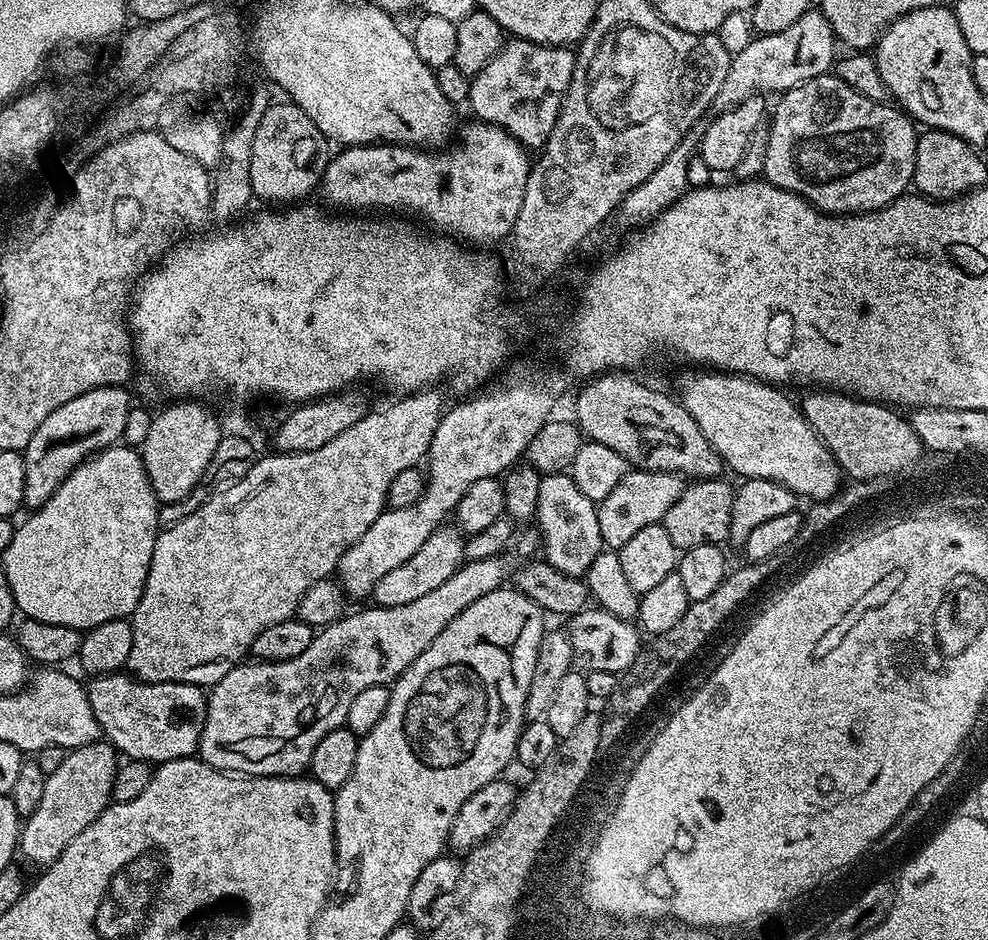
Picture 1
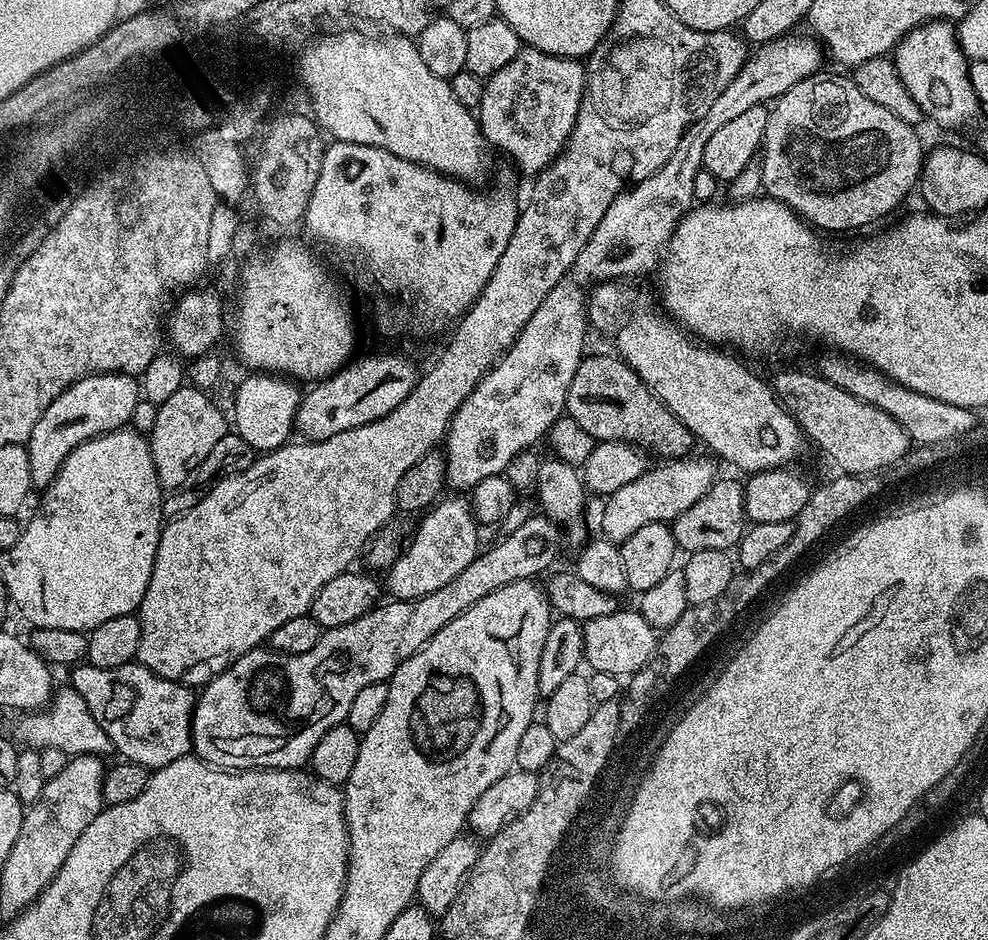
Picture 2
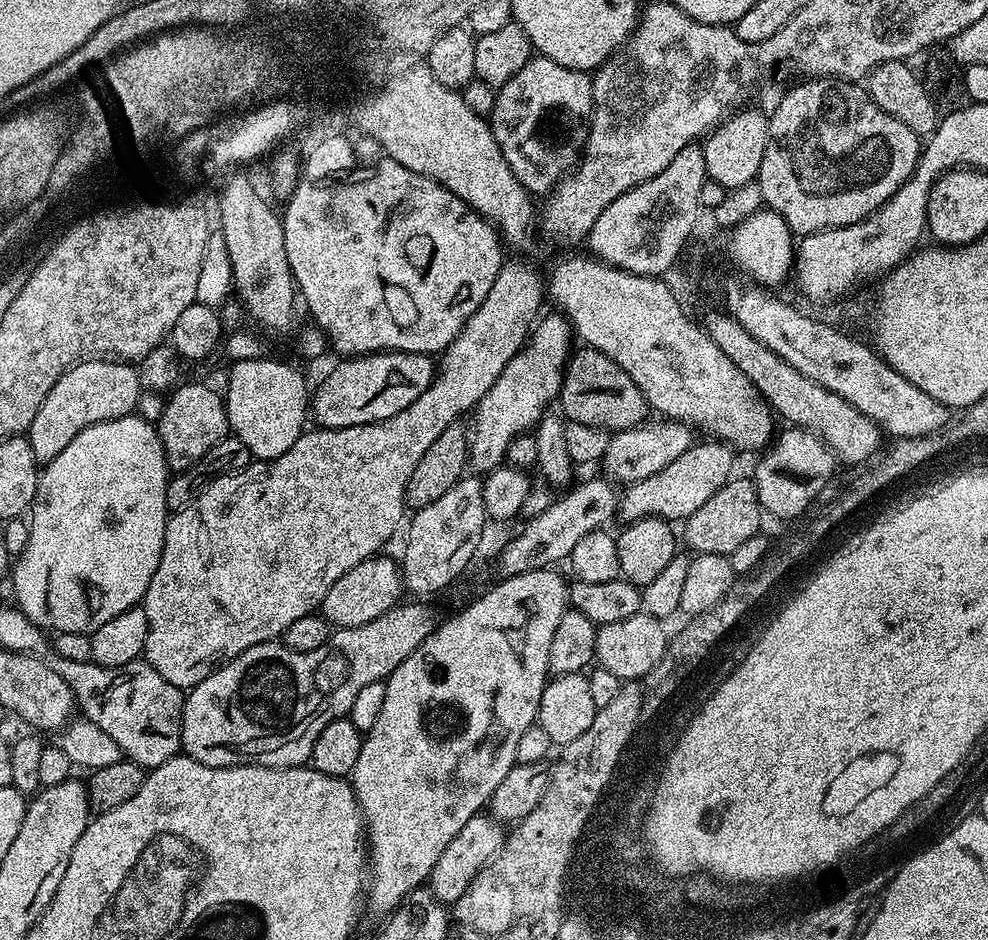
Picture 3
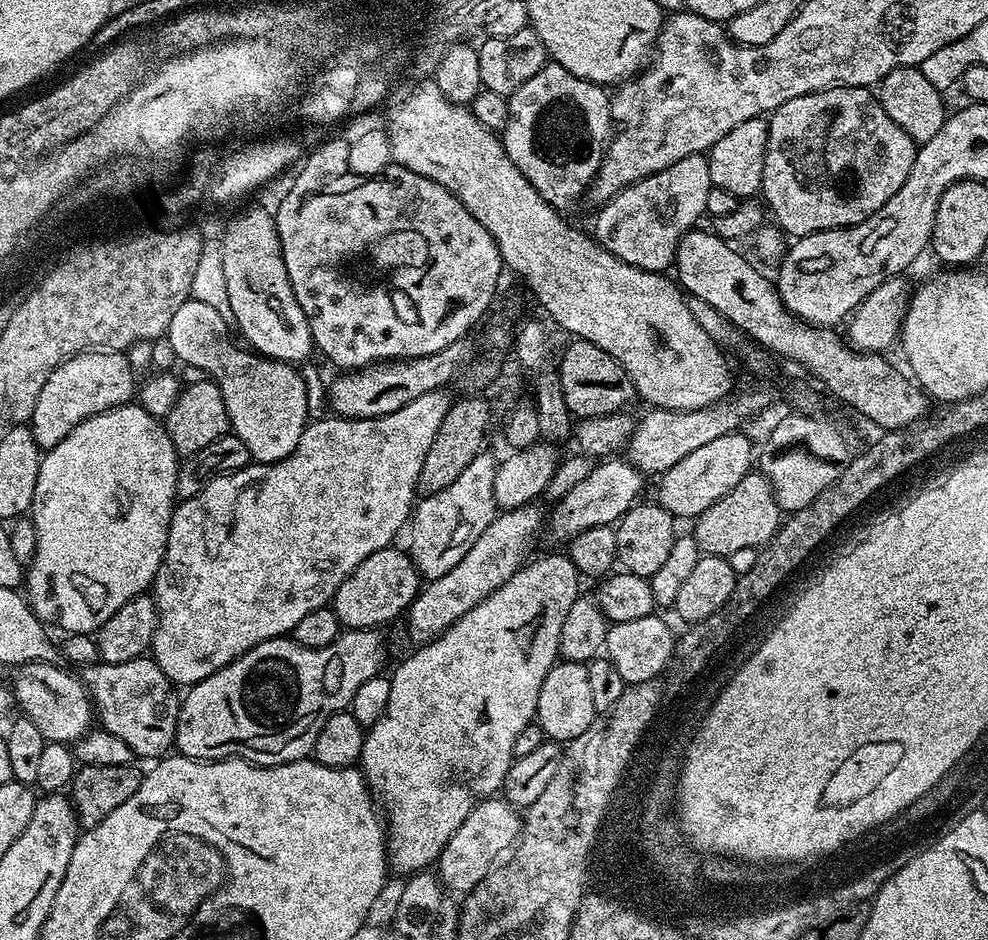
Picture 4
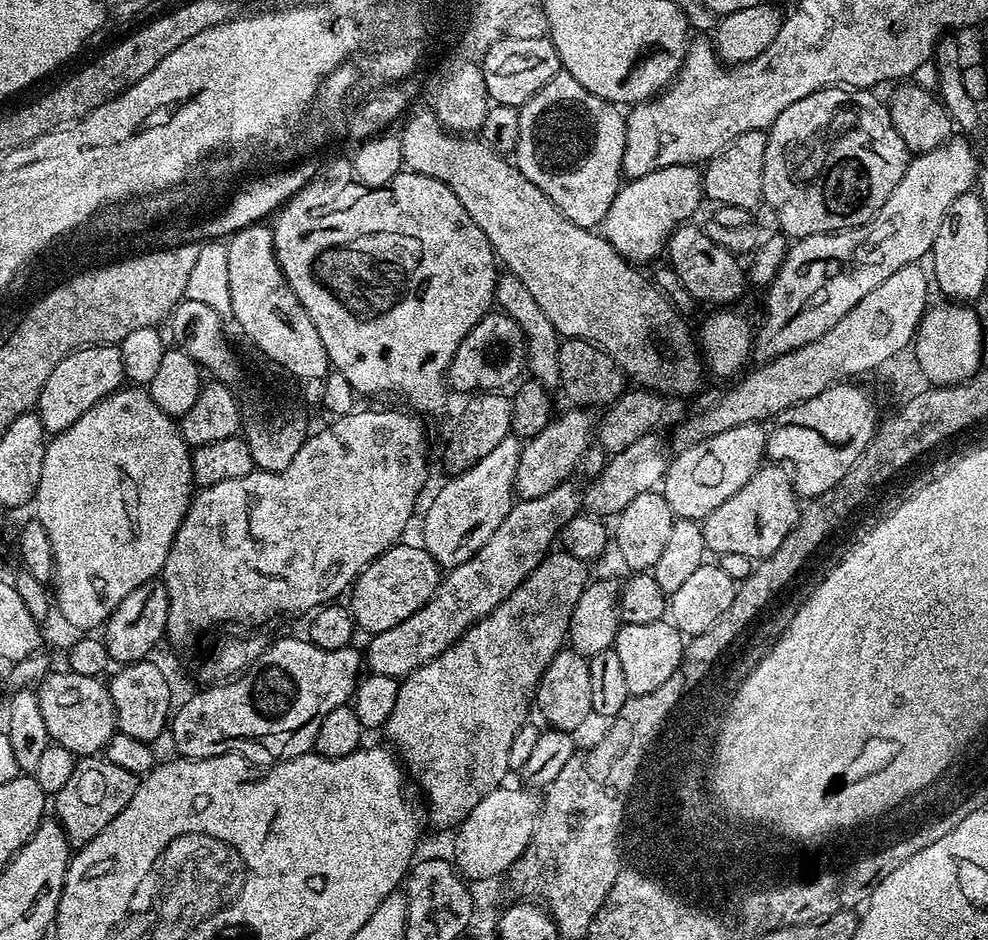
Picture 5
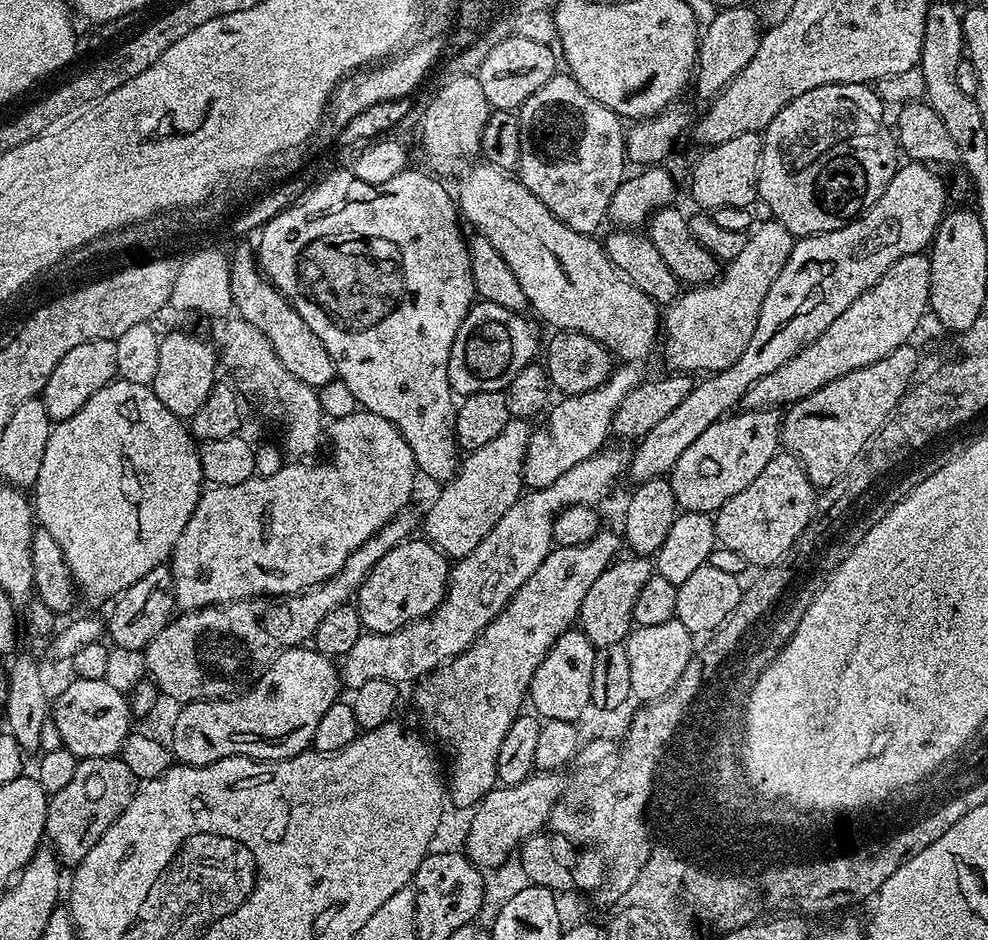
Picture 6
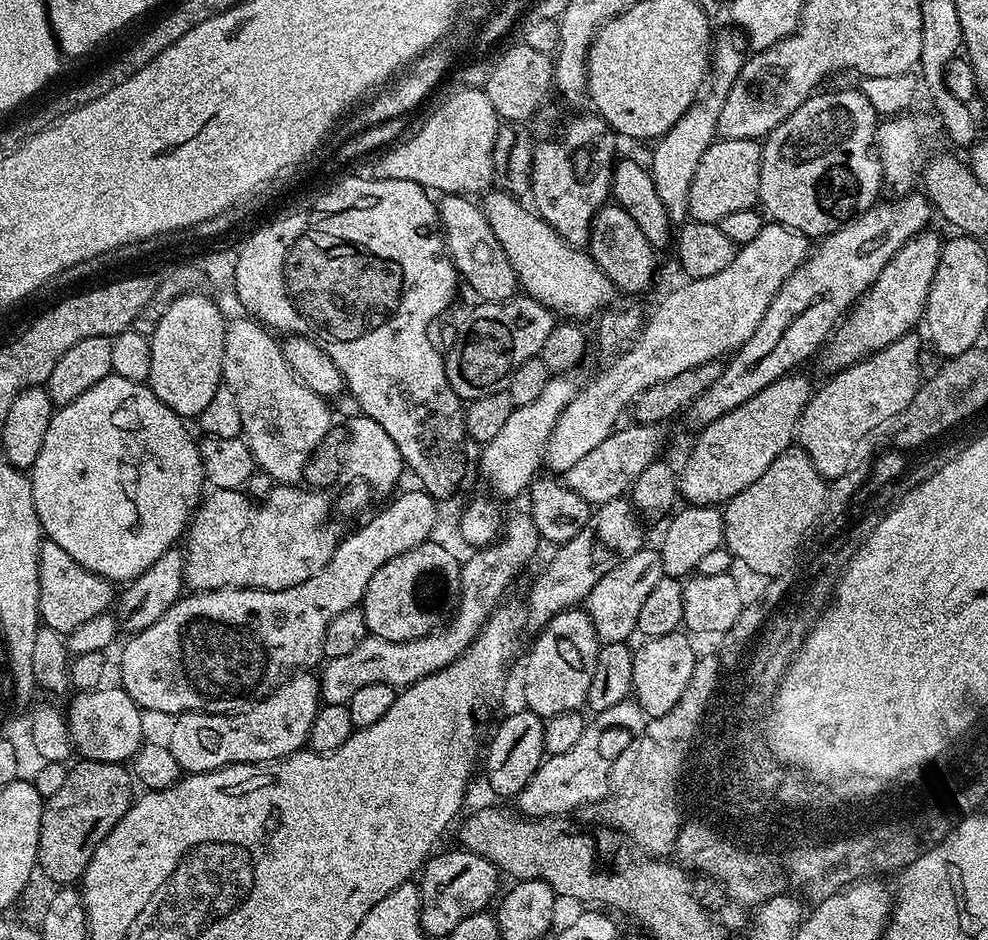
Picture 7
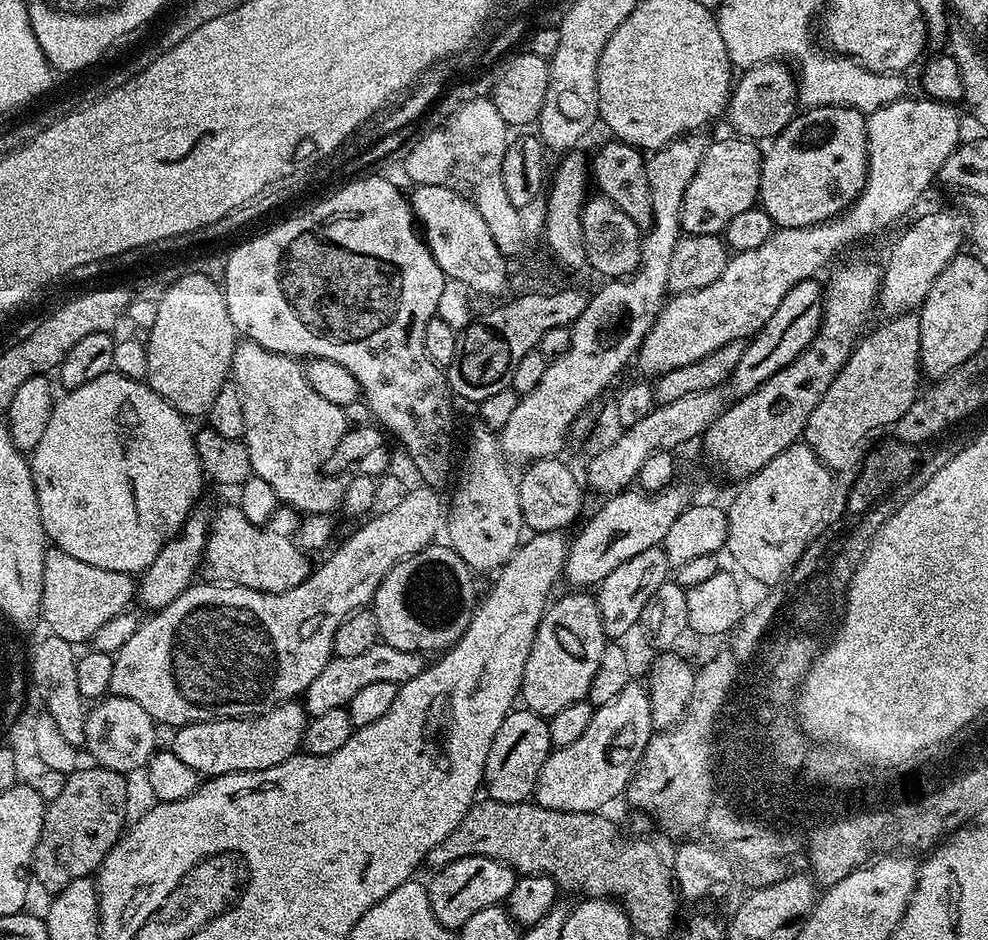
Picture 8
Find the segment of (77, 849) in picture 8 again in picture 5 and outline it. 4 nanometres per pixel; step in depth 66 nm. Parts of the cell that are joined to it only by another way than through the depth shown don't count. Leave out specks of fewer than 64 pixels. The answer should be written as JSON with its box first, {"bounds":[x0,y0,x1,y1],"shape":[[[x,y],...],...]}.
{"bounds":[54,755,138,846],"shape":[[[103,755],[85,756],[77,759],[74,774],[66,781],[62,790],[54,793],[56,800],[55,819],[60,821],[62,830],[66,834],[69,845],[83,846],[98,838],[122,810],[134,798],[138,777],[130,770],[122,770],[122,766],[114,766]]]}

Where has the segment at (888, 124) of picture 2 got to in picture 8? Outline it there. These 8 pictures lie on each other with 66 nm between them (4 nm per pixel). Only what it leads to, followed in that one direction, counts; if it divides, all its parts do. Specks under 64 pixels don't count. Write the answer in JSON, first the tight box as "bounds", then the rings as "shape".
{"bounds":[758,105,868,228],"shape":[[[846,105],[805,107],[792,117],[791,122],[774,137],[763,153],[758,204],[770,216],[776,228],[805,228],[825,224],[860,197],[867,177],[868,126],[865,113]]]}

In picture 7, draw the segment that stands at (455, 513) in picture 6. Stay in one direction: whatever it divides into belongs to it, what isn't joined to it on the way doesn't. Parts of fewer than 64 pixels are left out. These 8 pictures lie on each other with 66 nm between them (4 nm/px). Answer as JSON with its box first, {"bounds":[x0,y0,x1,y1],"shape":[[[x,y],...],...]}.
{"bounds":[479,374,578,500],"shape":[[[556,374],[553,375],[551,380],[548,380],[546,382],[546,386],[542,386],[542,394],[538,394],[538,398],[534,398],[534,402],[530,402],[529,404],[517,404],[512,409],[512,413],[510,414],[510,418],[506,418],[506,422],[504,425],[502,425],[502,430],[498,430],[498,434],[494,434],[494,438],[490,441],[488,441],[487,444],[483,445],[479,449],[480,451],[480,472],[482,475],[485,476],[486,479],[488,479],[488,484],[490,487],[493,488],[494,491],[497,492],[498,495],[501,496],[504,500],[512,500],[515,498],[516,495],[523,493],[525,489],[531,485],[532,481],[537,479],[538,472],[536,470],[539,468],[541,469],[542,466],[542,453],[544,451],[544,448],[547,446],[548,439],[550,438],[550,434],[554,430],[554,426],[558,422],[558,418],[562,414],[562,410],[566,410],[566,406],[573,400],[576,396],[576,393],[578,391],[578,384],[575,384],[574,381],[571,380],[571,375],[568,374]]]}

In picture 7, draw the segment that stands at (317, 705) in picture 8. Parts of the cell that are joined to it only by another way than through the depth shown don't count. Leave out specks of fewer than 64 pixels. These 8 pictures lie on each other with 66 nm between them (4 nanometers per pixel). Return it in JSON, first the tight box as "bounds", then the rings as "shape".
{"bounds":[318,511,541,705],"shape":[[[527,511],[516,512],[509,520],[507,517],[502,524],[502,535],[491,544],[477,547],[472,552],[473,556],[460,564],[460,587],[454,611],[451,613],[452,621],[450,616],[443,626],[402,642],[390,642],[371,634],[365,636],[354,650],[350,650],[350,654],[328,660],[323,665],[324,673],[319,673],[318,676],[321,701],[324,704],[348,705],[350,698],[354,698],[354,693],[362,690],[362,686],[374,686],[374,682],[382,682],[391,688],[403,690],[408,685],[450,666],[474,642],[488,617],[503,601],[500,599],[507,594],[508,587],[515,582],[516,575],[531,562],[536,547],[541,547],[541,544],[538,530]]]}

